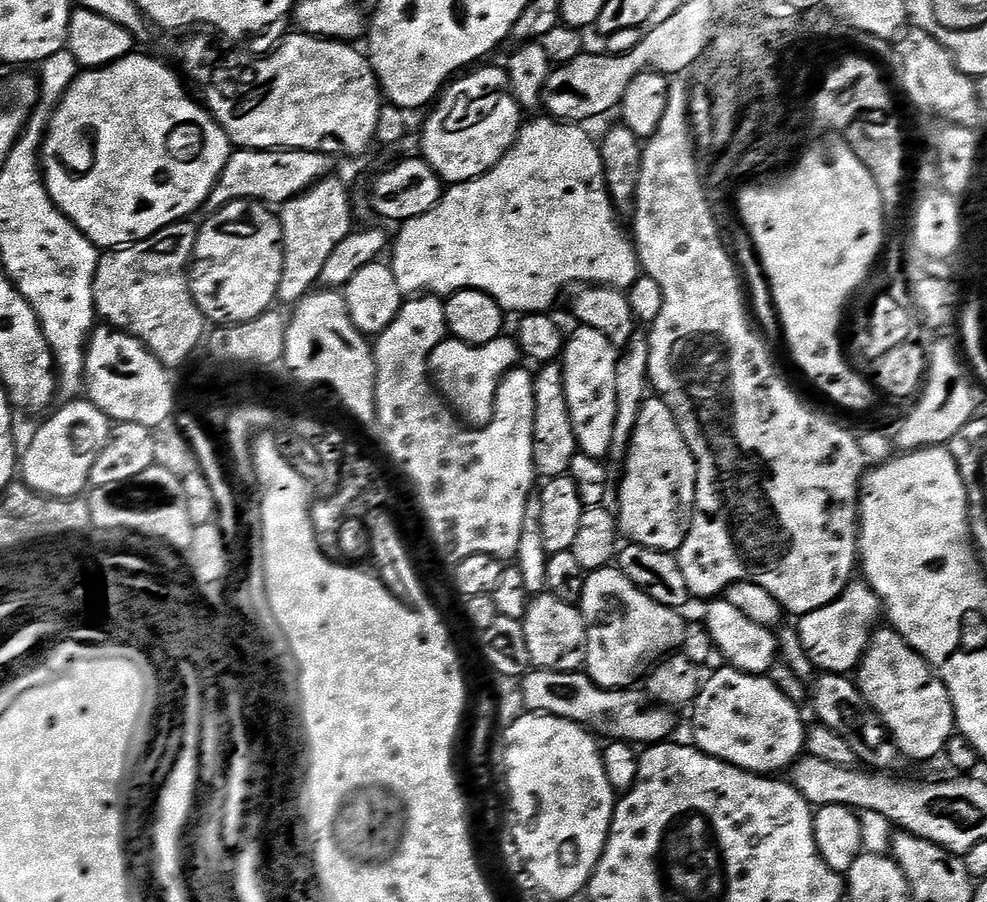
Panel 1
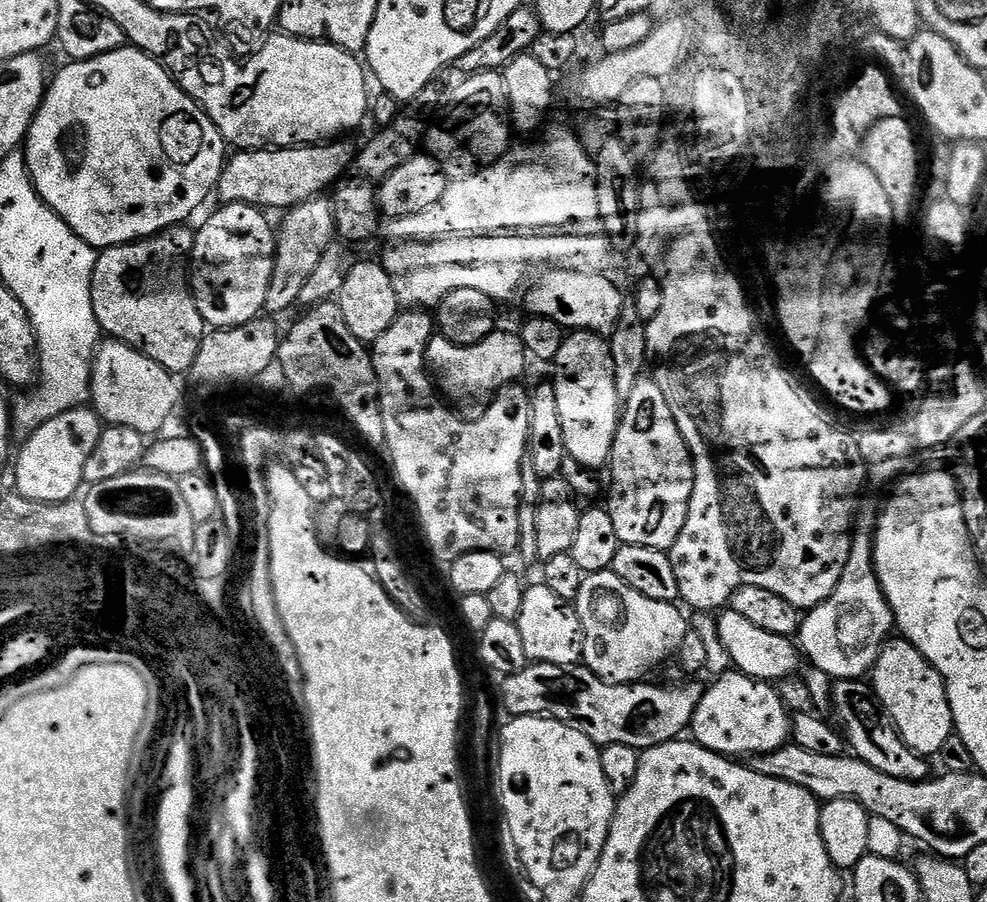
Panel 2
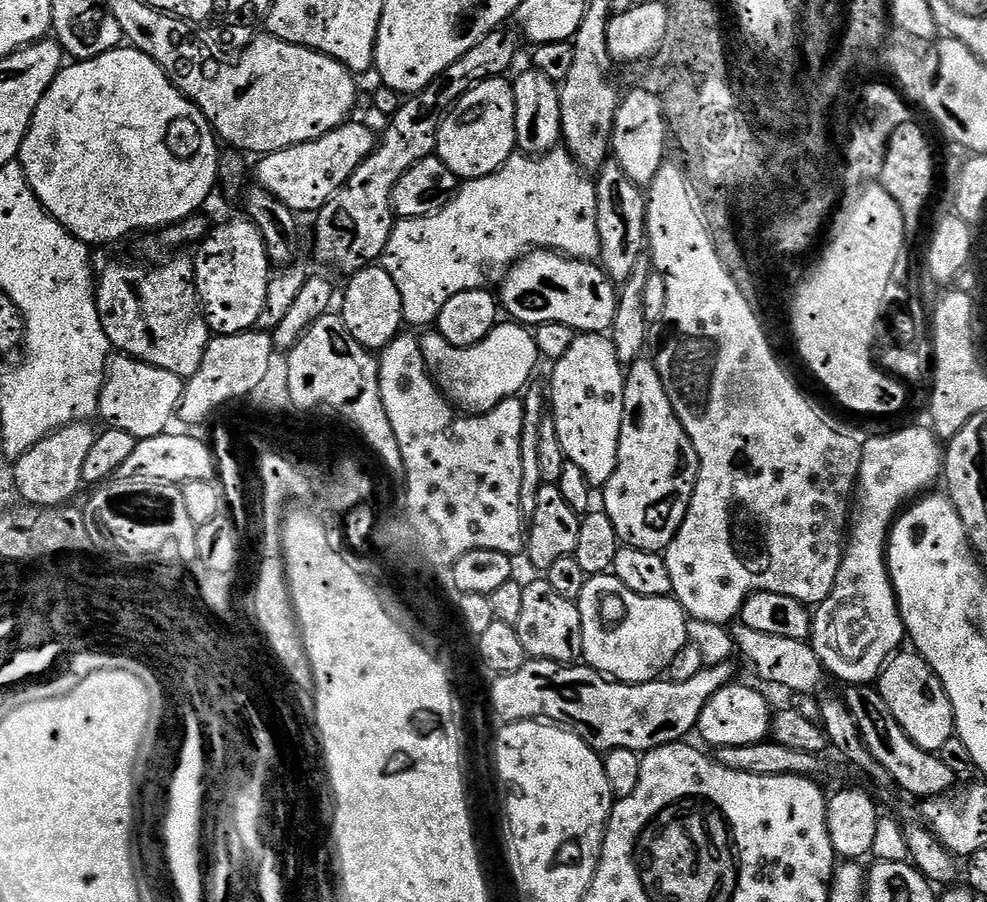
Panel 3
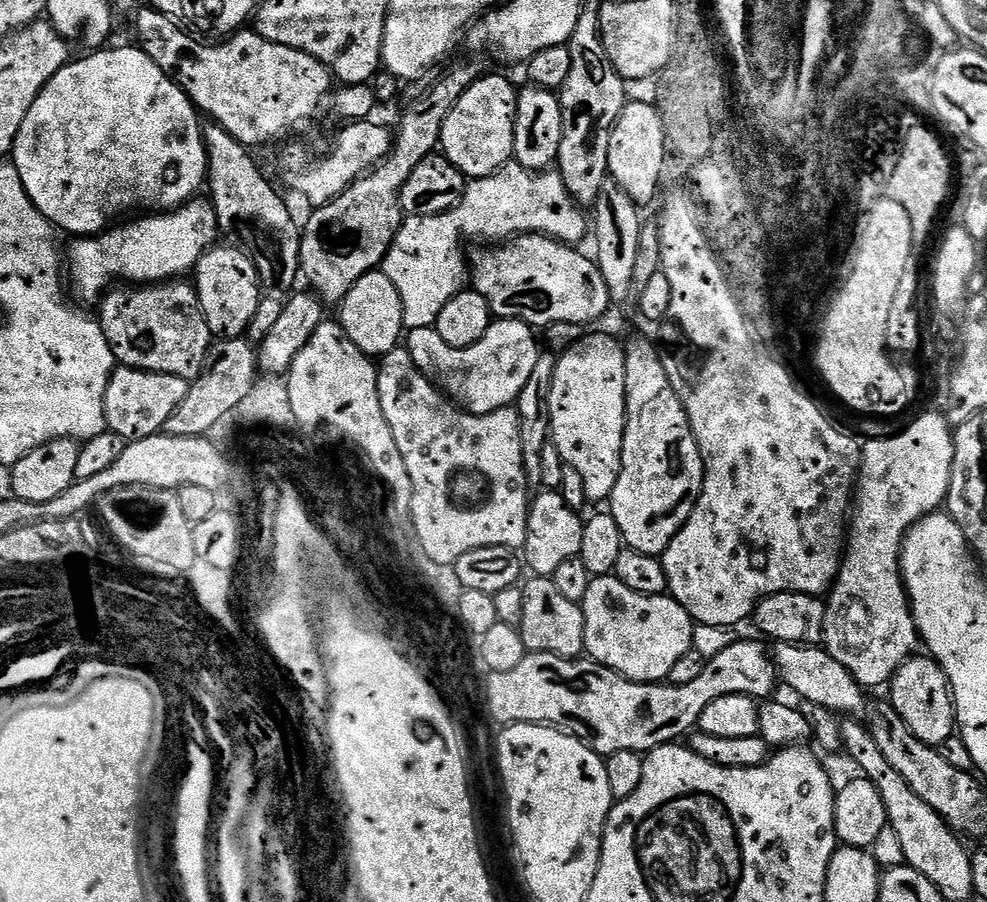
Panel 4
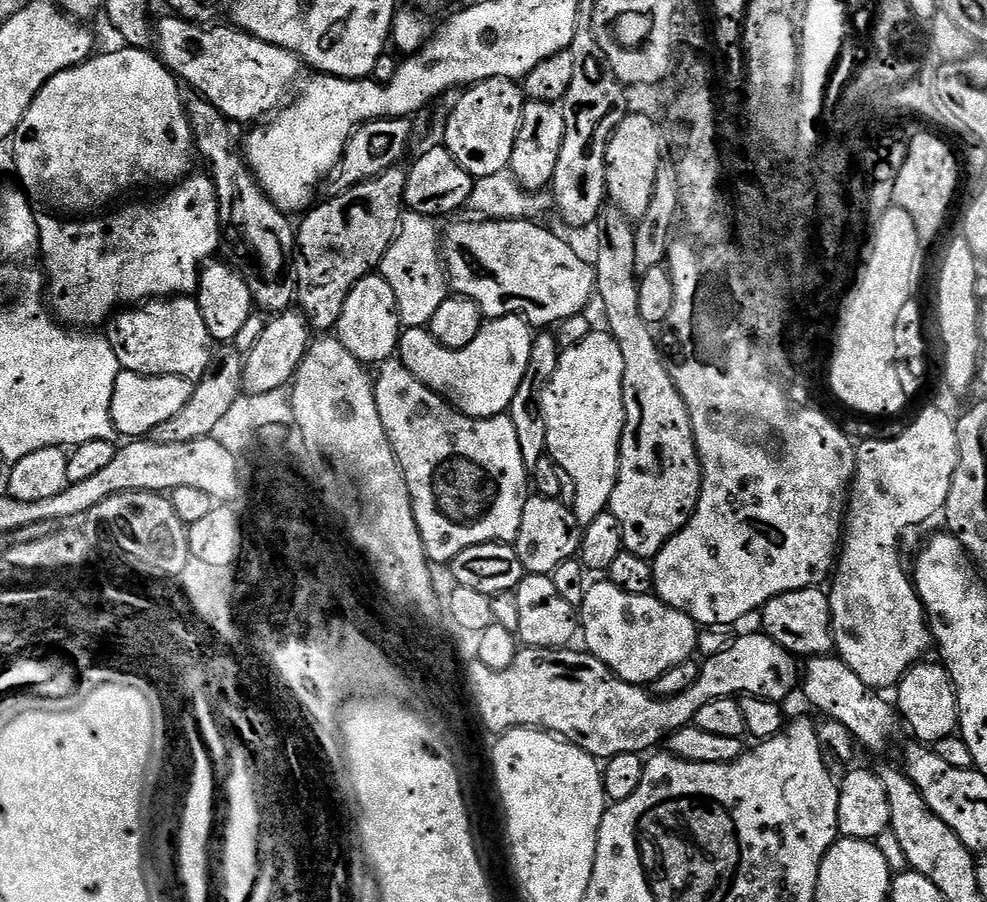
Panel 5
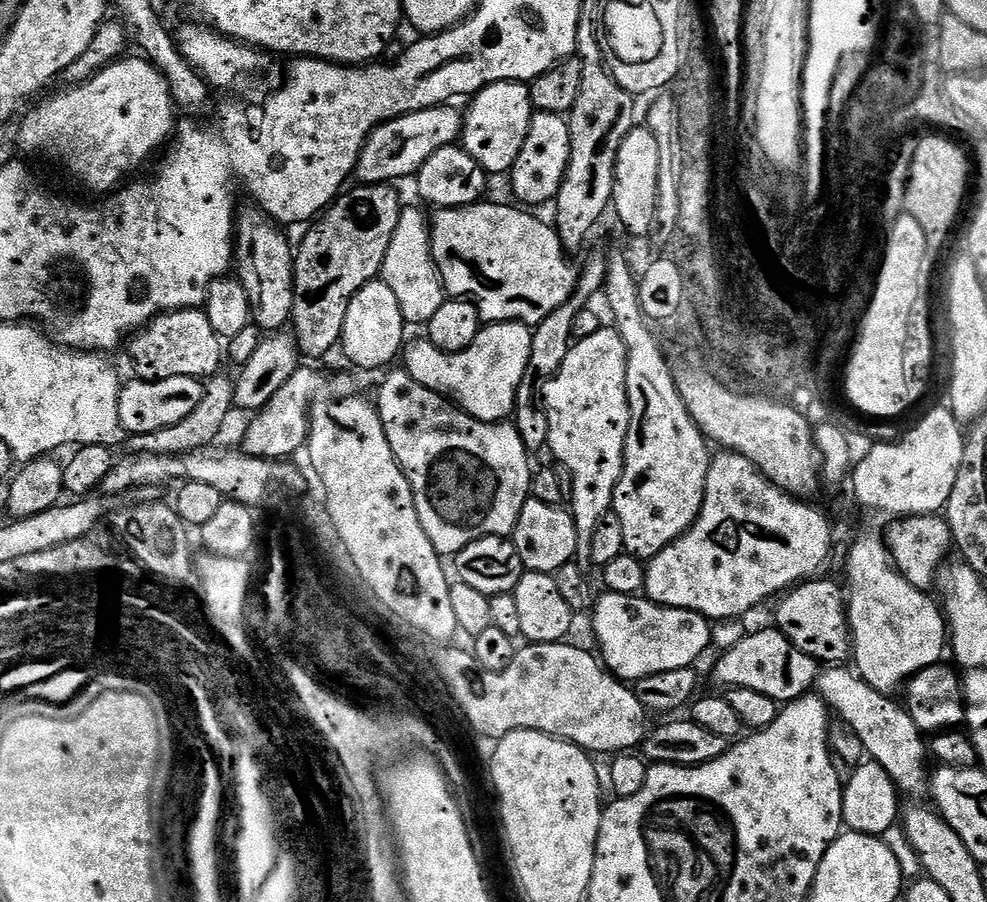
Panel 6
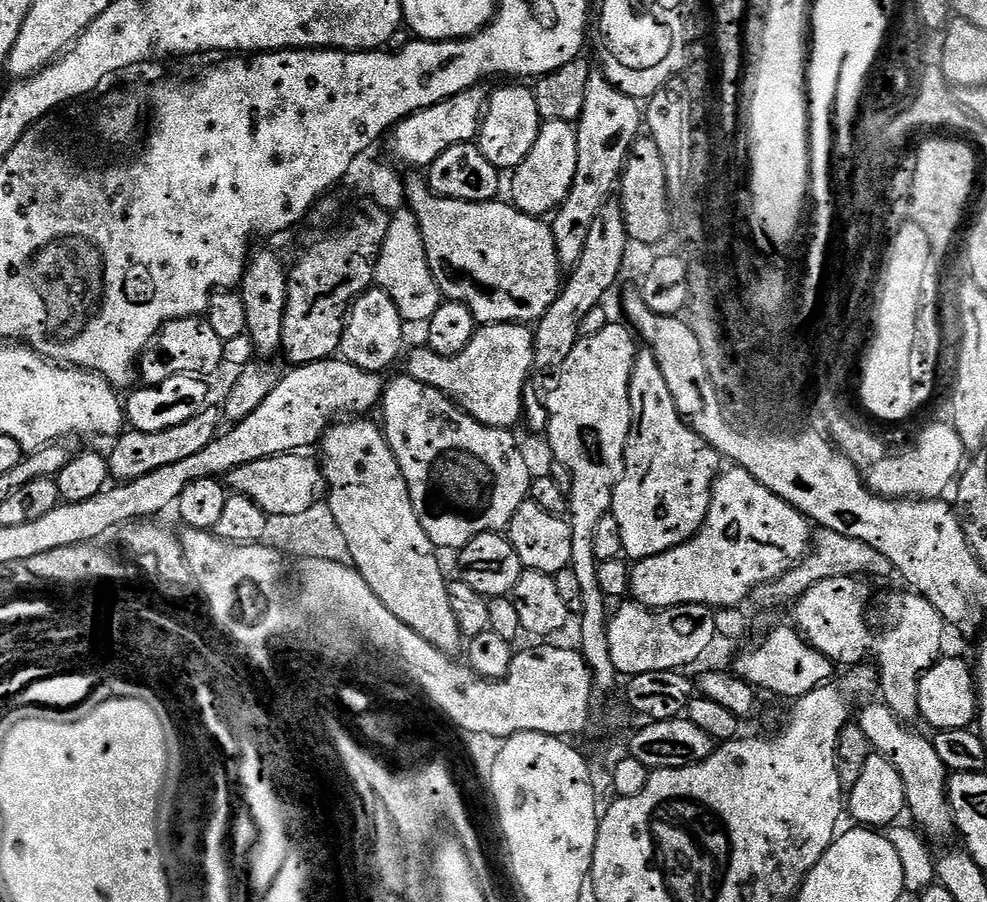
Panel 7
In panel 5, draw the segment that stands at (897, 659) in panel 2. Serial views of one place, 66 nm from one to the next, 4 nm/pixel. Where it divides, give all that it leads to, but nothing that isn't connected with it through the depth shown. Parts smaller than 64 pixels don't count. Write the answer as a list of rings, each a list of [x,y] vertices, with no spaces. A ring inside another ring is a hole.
[[[921,662],[900,680],[895,689],[895,707],[899,715],[912,727],[912,732],[917,741],[925,745],[934,746],[942,738],[953,735],[957,731],[961,710],[956,703],[956,687],[952,685],[952,677],[943,663],[928,664]]]

